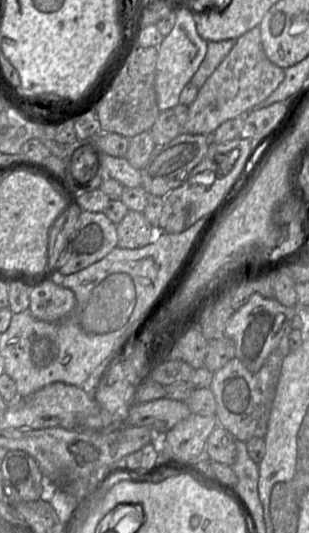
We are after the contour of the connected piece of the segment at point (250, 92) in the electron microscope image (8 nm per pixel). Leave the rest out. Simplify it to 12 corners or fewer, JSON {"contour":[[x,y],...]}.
{"contour":[[256,26],[188,106],[182,131],[211,136],[284,80]]}

